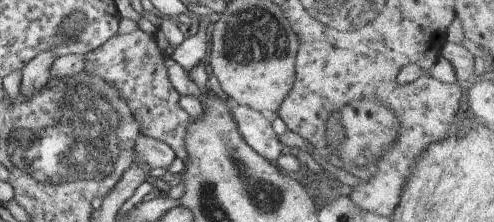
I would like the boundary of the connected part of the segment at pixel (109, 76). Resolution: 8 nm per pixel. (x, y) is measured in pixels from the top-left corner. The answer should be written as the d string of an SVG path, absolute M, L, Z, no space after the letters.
M134 29L128 34L116 33L106 42L85 54L80 73L102 79L117 91L117 96L125 102L133 119L139 126L139 132L152 137L169 146L176 158L184 165L187 161L183 136L186 125L193 119L177 104L178 94L170 85L166 76L164 59L156 47L154 34L149 35L143 30Z

